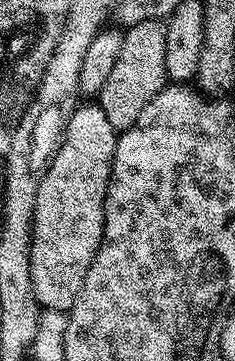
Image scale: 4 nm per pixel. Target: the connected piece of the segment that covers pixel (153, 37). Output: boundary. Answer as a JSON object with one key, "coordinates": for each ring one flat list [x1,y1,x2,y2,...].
{"coordinates":[[163,19,138,22,124,32,122,50,118,53,118,62,114,70,110,70,110,78,106,78,106,86,102,86,98,103,106,114,110,126,122,133,134,122,142,110,146,110,150,98,154,98,169,83,166,74,166,30,167,23]]}

